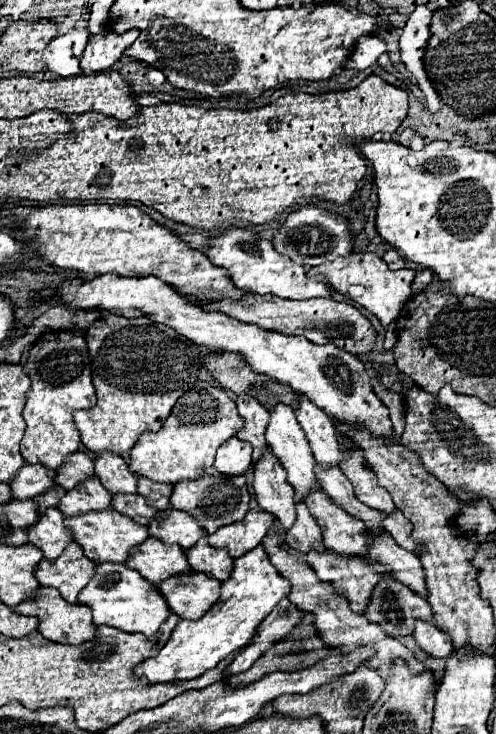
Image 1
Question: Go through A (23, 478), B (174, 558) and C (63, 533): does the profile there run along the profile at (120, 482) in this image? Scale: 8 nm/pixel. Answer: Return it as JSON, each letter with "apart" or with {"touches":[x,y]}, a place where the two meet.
{"A":"apart","B":"apart","C":"apart"}

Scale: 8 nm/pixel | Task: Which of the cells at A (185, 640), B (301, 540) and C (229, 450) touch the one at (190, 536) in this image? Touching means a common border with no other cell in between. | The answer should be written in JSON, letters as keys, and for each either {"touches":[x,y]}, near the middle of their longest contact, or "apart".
{"A":"apart","B":"apart","C":"apart"}

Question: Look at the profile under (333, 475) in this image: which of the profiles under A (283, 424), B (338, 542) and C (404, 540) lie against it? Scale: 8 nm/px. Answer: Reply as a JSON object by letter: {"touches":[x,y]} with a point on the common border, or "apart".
{"A":{"touches":[316,476]},"B":{"touches":[344,508]},"C":{"touches":[381,522]}}

